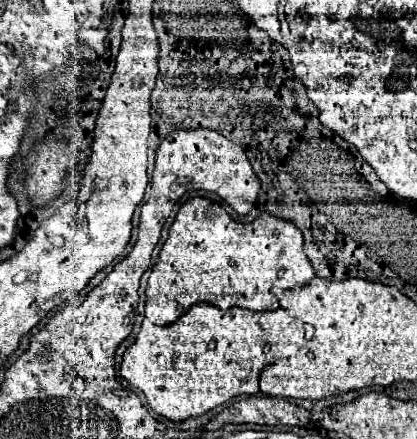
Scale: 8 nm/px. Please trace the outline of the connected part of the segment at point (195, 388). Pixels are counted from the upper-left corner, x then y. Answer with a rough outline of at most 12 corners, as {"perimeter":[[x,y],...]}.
{"perimeter":[[283,309],[144,314],[121,377],[169,421],[259,393],[303,345]]}

